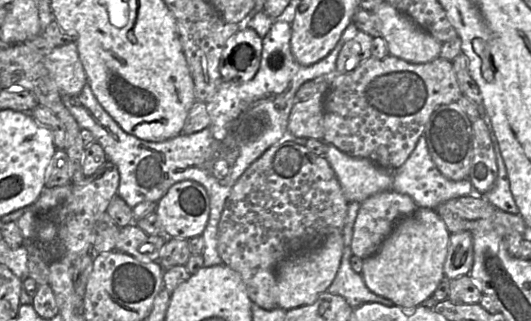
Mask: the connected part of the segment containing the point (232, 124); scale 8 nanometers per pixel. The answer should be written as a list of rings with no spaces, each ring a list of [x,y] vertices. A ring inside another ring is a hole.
[[[280,19],[274,20],[267,35],[262,38],[261,64],[256,75],[241,85],[222,81],[217,93],[206,103],[209,125],[199,132],[188,135],[180,133],[163,142],[145,141],[125,132],[102,107],[88,83],[79,95],[61,94],[61,99],[79,127],[93,134],[107,160],[118,168],[120,181],[117,195],[131,208],[144,201],[157,203],[173,184],[180,181],[192,180],[206,189],[210,215],[202,234],[203,266],[216,266],[223,263],[218,253],[218,224],[233,186],[267,149],[288,136],[288,118],[296,102],[297,90],[307,81],[337,73],[339,52],[358,31],[351,22],[326,57],[313,65],[302,66],[291,52],[290,24]]]

